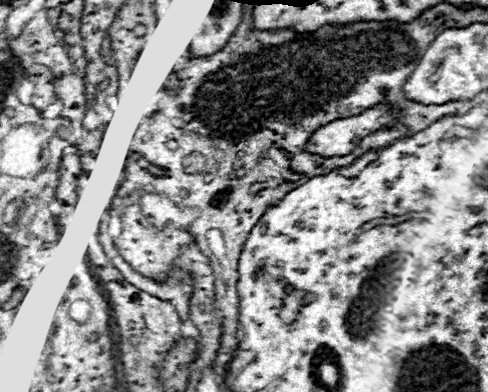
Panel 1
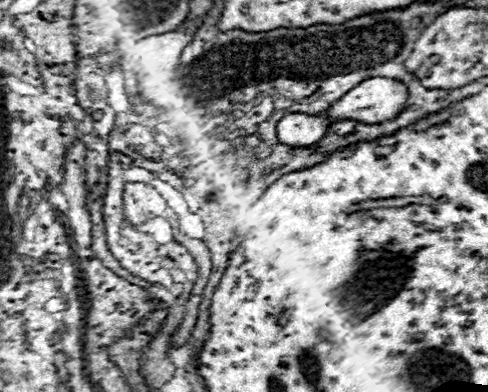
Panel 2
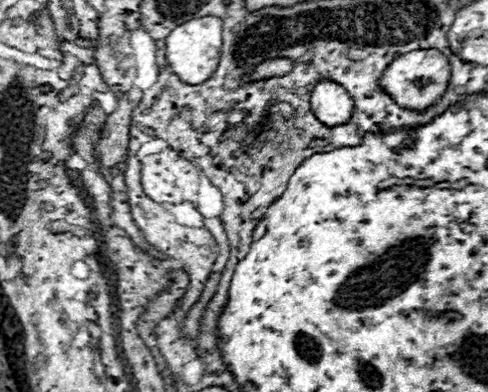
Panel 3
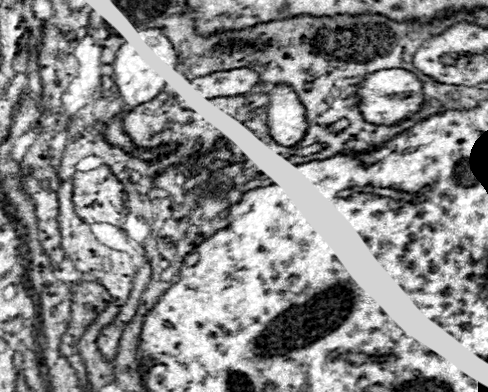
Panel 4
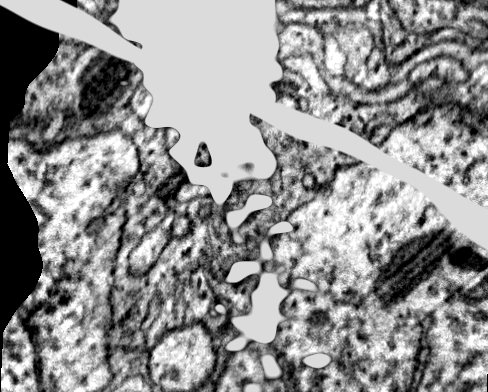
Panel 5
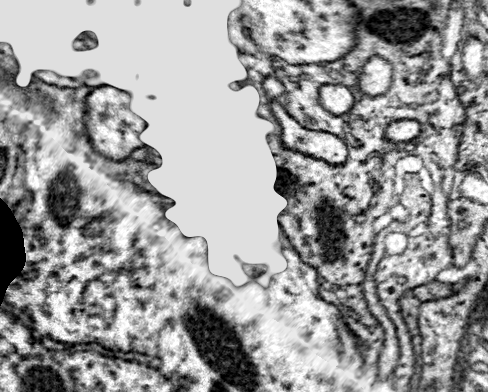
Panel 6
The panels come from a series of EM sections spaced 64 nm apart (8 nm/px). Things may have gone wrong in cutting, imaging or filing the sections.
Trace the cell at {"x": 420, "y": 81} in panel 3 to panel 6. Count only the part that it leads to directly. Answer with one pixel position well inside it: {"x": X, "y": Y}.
{"x": 114, "y": 120}

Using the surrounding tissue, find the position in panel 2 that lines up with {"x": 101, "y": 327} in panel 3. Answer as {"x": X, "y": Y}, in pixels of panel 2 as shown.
{"x": 63, "y": 352}

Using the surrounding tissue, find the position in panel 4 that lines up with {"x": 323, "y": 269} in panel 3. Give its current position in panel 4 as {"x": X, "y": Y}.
{"x": 259, "y": 302}

